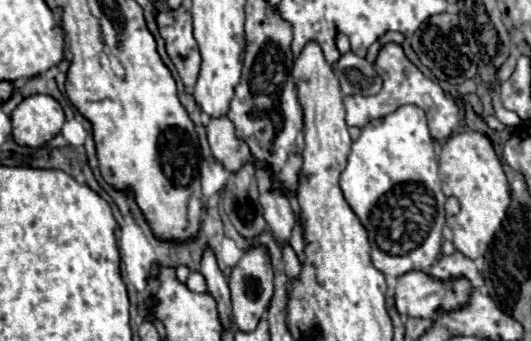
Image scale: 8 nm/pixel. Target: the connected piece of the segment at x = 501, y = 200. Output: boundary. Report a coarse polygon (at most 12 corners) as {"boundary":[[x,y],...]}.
{"boundary":[[486,135],[450,137],[440,155],[454,247],[488,249],[510,205]]}

